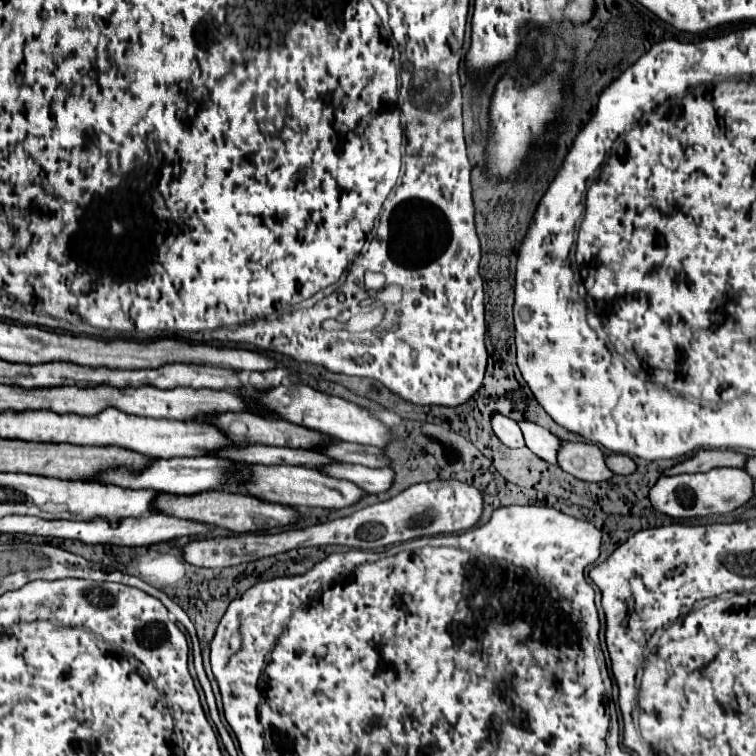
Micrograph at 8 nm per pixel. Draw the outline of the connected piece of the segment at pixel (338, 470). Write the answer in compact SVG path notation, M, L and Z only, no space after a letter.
M335 463L335 465L323 467L321 471L331 477L337 477L337 479L349 479L349 481L357 483L361 489L365 489L367 493L383 493L393 485L393 479L395 479L393 469L389 469L389 467L371 469L371 467L363 467L363 465Z

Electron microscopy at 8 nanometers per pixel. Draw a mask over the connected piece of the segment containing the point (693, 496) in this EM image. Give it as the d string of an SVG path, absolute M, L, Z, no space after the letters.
M717 467L707 473L693 475L671 475L659 477L659 481L649 491L649 499L653 507L675 519L691 519L705 517L711 513L729 513L745 505L753 497L753 477L745 469Z

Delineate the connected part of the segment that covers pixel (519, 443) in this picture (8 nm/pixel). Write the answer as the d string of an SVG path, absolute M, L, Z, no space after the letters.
M495 415L491 423L493 423L495 435L501 439L503 445L507 445L507 447L525 447L523 433L521 433L519 425L513 419L503 417L503 415Z

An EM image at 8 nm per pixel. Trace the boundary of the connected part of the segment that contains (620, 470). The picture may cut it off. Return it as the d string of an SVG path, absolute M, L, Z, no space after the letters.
M613 453L613 455L607 457L607 465L617 475L631 475L637 469L637 465L635 465L635 461L631 457L617 455L617 453Z

